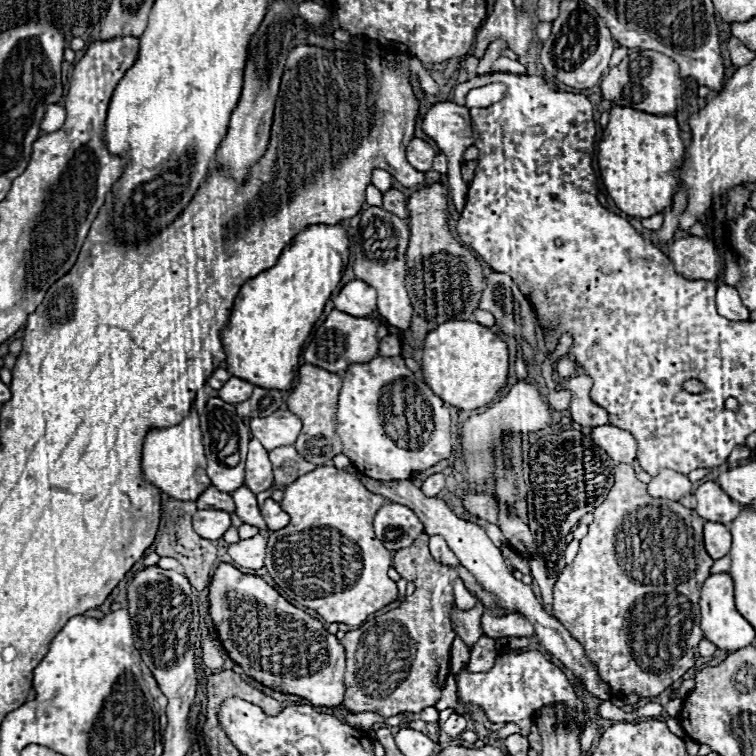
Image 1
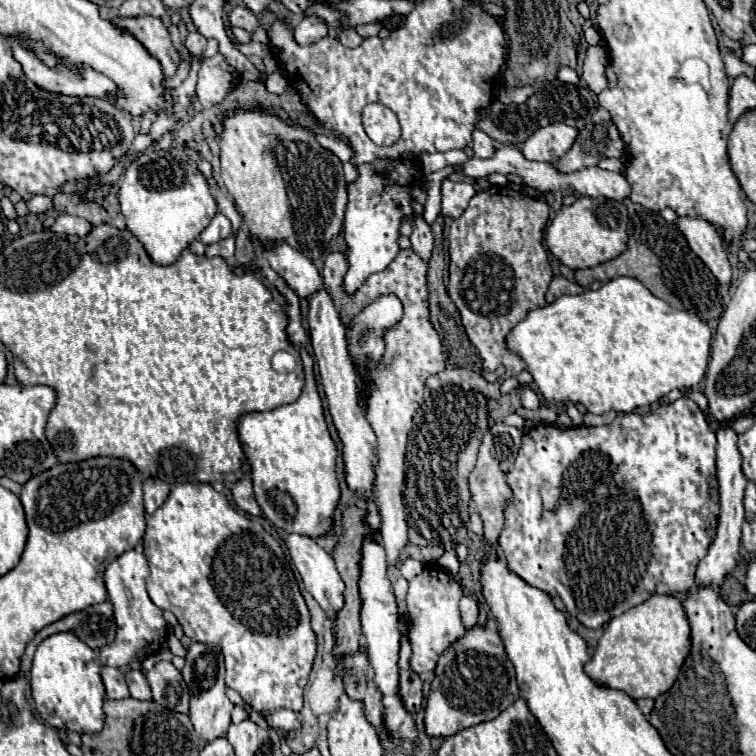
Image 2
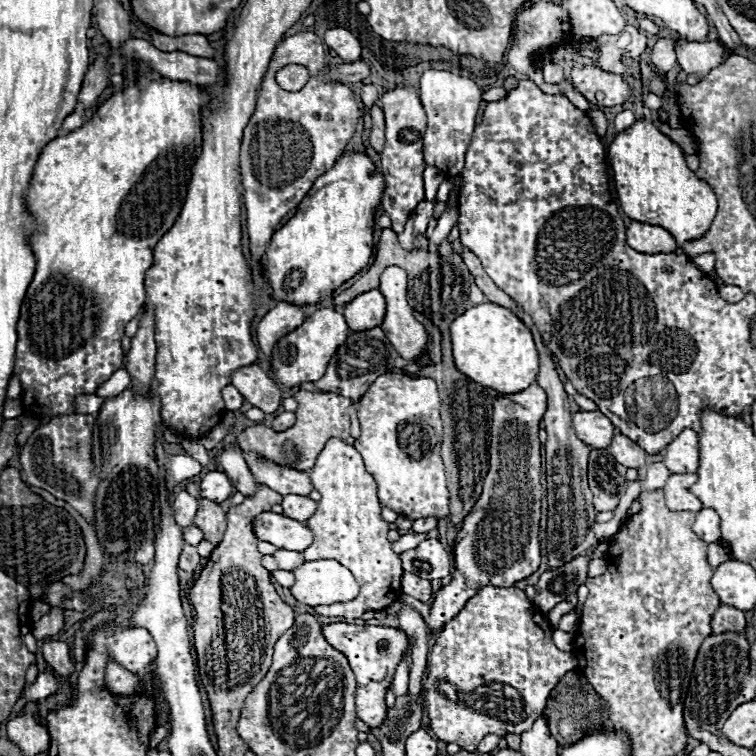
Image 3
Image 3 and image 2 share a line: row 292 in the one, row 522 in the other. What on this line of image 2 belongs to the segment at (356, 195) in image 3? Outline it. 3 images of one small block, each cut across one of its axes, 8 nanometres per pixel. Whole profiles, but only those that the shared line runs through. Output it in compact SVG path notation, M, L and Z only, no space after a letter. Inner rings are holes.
M262 258L260 266L254 270L264 276L272 288L276 288L286 302L286 334L290 344L300 352L304 364L304 388L296 402L278 406L268 412L250 412L238 418L238 440L250 464L252 484L256 502L260 504L264 516L284 532L292 530L296 534L308 534L312 538L326 534L332 526L332 514L340 498L340 486L336 476L336 444L330 438L322 400L312 374L312 356L308 354L308 334L300 324L300 304L298 296L290 286L270 268L268 260Z

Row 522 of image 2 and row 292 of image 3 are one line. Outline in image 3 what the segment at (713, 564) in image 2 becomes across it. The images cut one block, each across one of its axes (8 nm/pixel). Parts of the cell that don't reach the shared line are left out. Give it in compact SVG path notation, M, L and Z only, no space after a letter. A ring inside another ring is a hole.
M730 284L720 286L720 288L718 288L718 294L720 294L726 302L730 302L730 304L736 304L736 302L740 302L740 300L744 298L744 292L742 292L738 286L730 286Z

